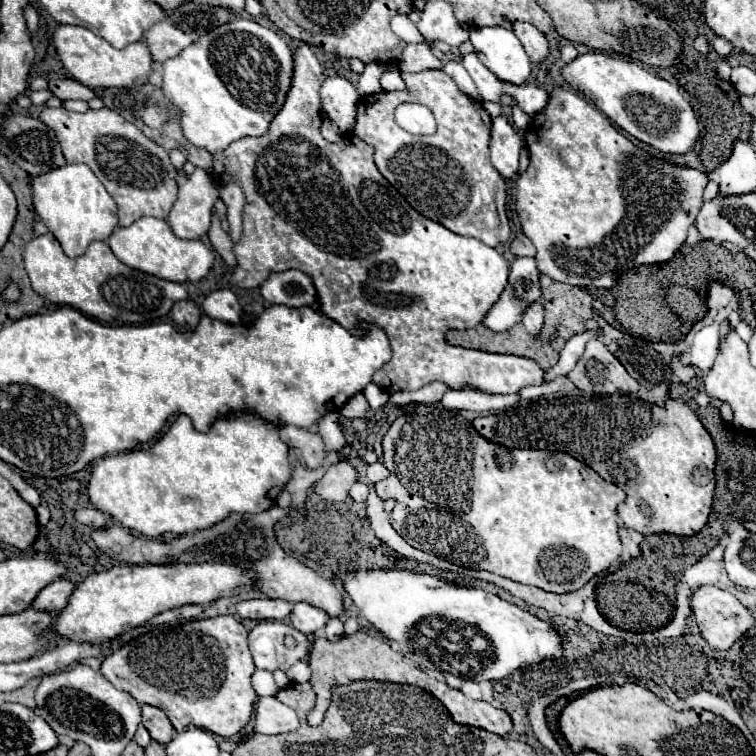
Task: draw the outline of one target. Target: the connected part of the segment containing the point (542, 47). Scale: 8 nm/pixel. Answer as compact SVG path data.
M511 22L511 26L515 36L525 46L525 52L531 62L543 62L549 56L549 40L535 26L531 26L529 22Z

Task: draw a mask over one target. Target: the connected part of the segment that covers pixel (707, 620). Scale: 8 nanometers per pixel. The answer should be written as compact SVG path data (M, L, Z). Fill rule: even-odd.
M701 586L691 596L691 610L695 614L697 626L701 630L701 636L717 650L729 650L737 638L741 638L751 626L753 618L749 610L727 590L721 590L717 586Z

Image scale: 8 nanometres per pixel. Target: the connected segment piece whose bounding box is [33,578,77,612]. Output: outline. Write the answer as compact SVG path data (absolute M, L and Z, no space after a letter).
M57 578L53 580L49 586L45 586L39 596L33 602L33 608L37 610L63 610L63 606L67 606L67 594L71 594L71 590L75 590L75 582L69 582L65 578Z

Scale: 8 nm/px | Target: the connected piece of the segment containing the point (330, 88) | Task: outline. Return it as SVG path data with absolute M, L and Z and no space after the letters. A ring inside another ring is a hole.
M343 76L327 78L321 86L323 112L341 128L341 132L351 132L355 126L355 110L359 104L359 92L351 80Z

